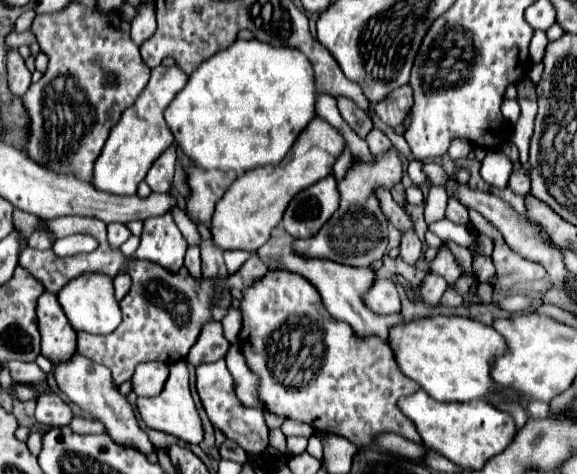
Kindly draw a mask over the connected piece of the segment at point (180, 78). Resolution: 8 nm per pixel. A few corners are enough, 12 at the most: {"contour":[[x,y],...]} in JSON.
{"contour":[[158,66],[110,130],[94,188],[136,194],[174,142],[164,110],[186,86]]}

